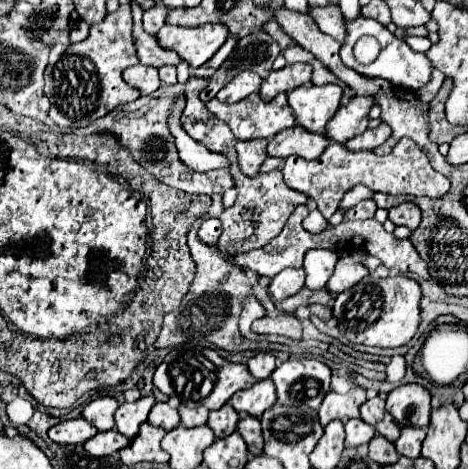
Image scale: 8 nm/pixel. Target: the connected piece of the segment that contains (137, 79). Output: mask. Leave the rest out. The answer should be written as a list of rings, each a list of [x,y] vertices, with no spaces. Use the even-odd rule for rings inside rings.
[[[133,65],[129,69],[123,71],[123,81],[131,87],[135,87],[141,95],[151,95],[153,91],[157,91],[161,87],[159,75],[155,67],[141,67],[141,65]]]

